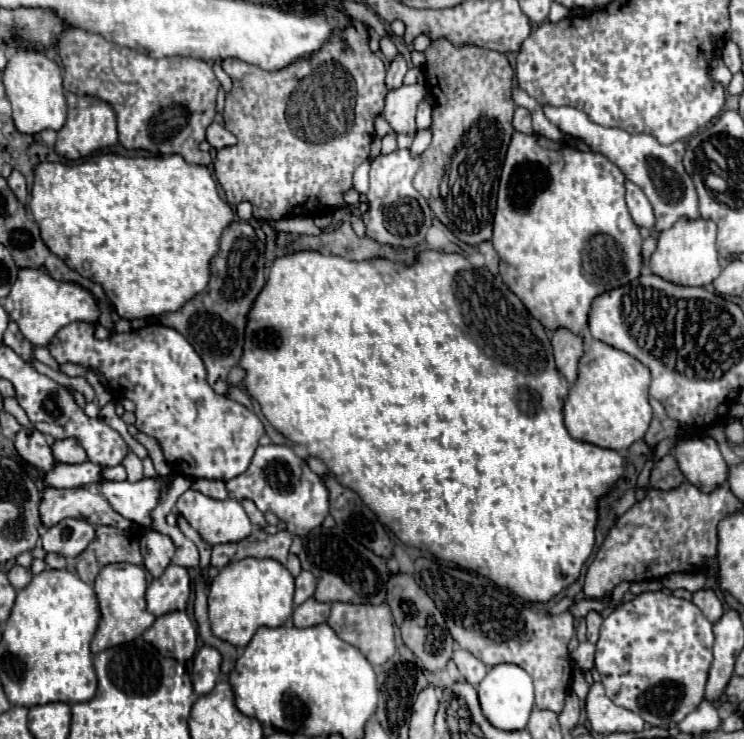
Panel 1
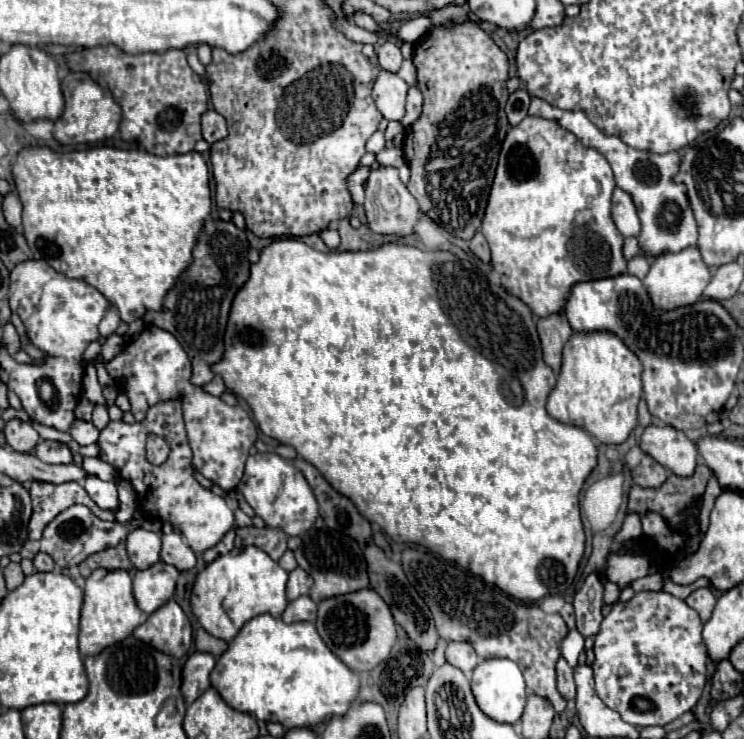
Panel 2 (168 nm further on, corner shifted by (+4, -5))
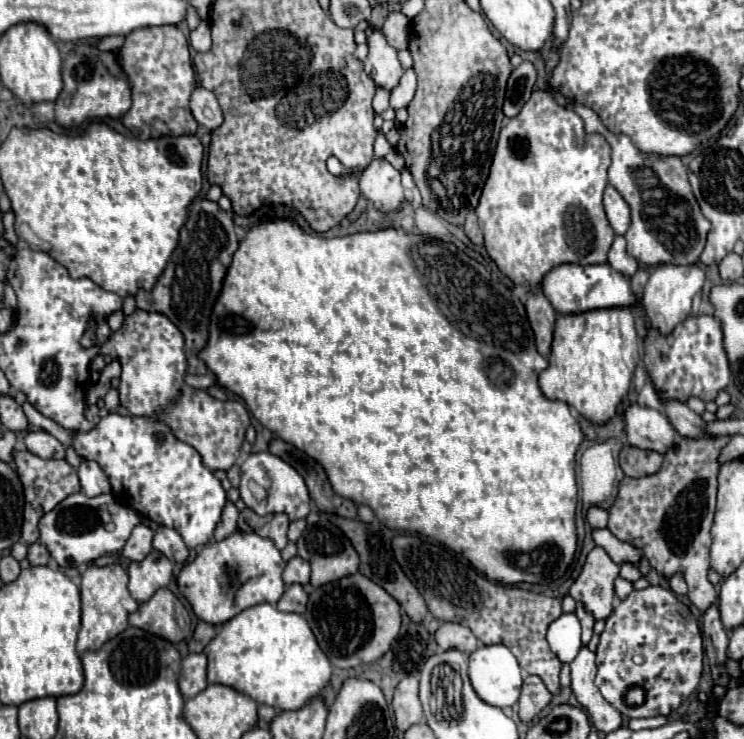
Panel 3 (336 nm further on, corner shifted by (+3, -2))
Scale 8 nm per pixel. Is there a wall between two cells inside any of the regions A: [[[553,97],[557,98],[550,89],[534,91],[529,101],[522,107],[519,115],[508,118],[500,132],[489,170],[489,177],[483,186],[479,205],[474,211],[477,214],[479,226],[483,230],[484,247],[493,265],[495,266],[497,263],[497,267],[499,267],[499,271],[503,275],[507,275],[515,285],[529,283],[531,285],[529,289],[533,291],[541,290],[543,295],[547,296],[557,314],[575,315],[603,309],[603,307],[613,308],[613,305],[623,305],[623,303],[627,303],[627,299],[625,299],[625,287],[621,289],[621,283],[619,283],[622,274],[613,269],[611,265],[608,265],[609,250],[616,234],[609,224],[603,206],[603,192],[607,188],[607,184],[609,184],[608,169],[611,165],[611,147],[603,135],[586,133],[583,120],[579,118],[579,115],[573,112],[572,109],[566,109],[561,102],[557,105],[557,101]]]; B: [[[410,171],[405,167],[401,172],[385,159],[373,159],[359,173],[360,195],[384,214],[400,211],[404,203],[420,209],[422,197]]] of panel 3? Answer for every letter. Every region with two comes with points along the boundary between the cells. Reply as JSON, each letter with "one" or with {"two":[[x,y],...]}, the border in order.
{"A":{"two":[[607,264],[559,264],[542,279],[540,289]]},"B":{"two":[[400,172],[400,183],[403,188],[402,194],[407,202]]}}

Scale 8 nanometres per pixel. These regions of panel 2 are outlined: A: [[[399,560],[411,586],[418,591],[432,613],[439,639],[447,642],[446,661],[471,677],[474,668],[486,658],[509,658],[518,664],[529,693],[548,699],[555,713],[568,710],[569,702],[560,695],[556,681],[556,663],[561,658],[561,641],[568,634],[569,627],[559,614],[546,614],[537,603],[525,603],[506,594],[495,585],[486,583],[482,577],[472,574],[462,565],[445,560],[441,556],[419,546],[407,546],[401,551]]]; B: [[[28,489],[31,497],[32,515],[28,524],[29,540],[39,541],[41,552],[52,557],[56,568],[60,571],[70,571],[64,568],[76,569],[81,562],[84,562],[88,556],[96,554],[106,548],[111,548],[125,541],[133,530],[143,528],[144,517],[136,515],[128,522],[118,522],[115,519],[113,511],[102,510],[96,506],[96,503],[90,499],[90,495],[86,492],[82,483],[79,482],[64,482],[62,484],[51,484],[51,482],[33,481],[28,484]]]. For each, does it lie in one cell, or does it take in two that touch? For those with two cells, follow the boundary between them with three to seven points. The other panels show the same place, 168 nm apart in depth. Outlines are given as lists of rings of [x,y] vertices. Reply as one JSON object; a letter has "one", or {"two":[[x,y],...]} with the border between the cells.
{"A":{"two":[[447,643],[450,640],[467,640],[481,658]]},"B":{"two":[[115,519],[102,519],[87,505],[81,503],[68,505],[43,528],[39,541]]}}

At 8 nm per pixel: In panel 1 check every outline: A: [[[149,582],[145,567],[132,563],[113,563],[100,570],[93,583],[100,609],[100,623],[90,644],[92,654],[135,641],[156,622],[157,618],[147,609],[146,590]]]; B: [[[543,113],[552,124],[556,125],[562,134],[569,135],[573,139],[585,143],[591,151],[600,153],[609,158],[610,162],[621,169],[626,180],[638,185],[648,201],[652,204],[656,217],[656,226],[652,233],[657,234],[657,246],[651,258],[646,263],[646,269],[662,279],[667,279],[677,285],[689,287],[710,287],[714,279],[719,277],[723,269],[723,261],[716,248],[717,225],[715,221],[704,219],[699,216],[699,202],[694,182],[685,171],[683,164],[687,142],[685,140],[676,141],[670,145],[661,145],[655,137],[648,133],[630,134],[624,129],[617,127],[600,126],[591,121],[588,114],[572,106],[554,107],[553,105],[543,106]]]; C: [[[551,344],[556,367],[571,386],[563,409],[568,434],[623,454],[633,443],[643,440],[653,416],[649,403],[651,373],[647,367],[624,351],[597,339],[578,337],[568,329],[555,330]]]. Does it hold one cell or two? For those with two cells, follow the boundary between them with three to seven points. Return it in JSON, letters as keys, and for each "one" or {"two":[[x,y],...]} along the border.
{"A":"one","B":{"two":[[698,216],[694,218],[684,215],[680,216],[668,228],[661,230],[657,234]]},"C":{"two":[[586,339],[582,355],[578,361],[577,378],[573,386]]}}

